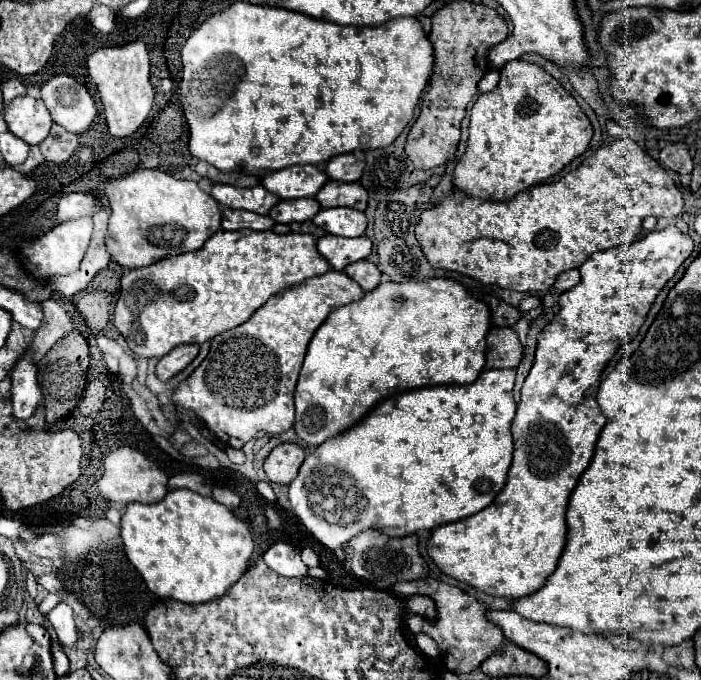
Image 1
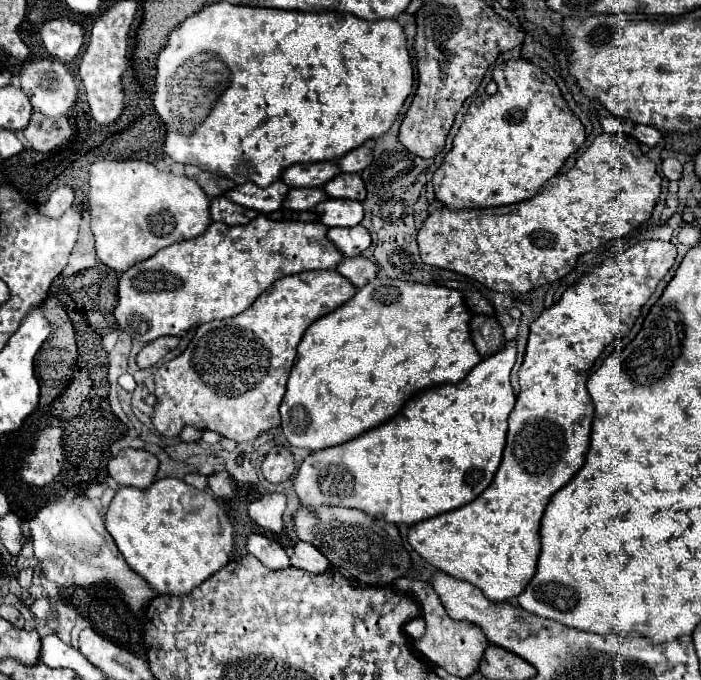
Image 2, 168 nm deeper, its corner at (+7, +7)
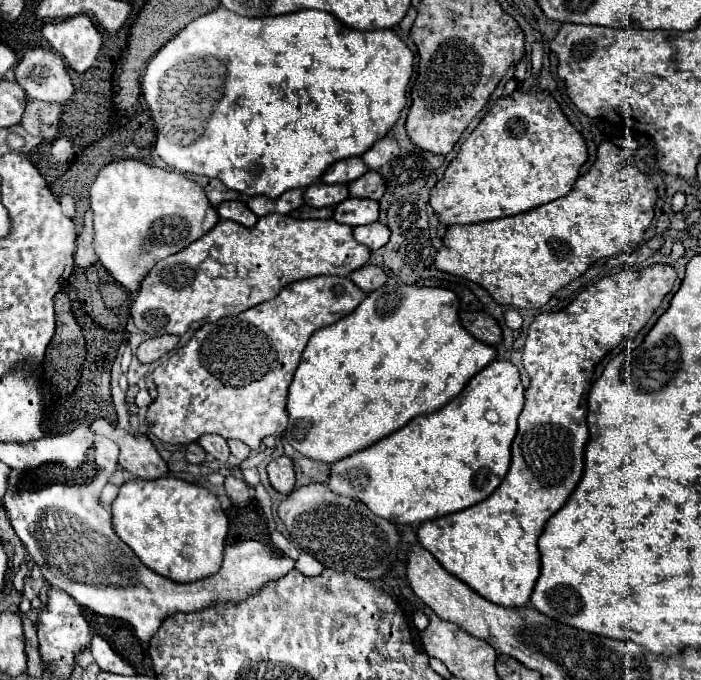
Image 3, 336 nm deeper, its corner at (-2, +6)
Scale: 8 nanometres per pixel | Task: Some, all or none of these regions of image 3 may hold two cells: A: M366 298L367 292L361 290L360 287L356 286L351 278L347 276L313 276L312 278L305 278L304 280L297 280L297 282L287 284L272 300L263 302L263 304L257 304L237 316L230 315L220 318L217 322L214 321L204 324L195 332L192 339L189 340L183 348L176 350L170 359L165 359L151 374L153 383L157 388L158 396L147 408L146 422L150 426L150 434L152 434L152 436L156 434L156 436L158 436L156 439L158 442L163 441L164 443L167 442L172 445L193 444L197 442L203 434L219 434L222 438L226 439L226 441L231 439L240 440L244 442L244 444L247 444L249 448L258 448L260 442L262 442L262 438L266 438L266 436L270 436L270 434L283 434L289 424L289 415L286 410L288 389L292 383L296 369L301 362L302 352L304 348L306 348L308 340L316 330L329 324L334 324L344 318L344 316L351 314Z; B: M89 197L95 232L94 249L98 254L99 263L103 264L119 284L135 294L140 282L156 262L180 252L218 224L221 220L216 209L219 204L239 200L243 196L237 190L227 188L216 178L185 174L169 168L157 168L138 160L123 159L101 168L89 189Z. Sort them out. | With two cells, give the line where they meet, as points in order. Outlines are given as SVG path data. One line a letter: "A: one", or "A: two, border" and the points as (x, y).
A: one
B: two, border (186, 174), (201, 185), (207, 199), (216, 207)

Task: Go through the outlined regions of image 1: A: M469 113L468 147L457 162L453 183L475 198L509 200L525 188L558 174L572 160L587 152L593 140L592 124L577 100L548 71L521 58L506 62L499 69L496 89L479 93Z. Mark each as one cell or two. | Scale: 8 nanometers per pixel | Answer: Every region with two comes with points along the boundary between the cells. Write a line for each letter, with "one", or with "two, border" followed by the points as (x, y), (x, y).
A: one

